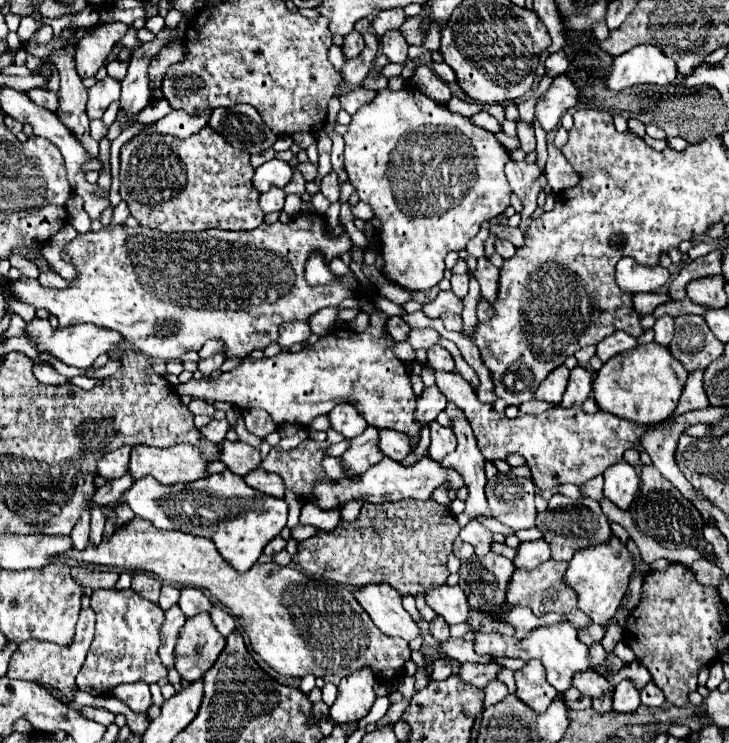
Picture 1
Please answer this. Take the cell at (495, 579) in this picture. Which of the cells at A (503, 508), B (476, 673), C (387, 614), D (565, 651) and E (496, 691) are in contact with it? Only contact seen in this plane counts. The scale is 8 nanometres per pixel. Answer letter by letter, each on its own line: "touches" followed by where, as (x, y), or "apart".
A: apart
B: apart
C: apart
D: touches (535, 630)
E: apart

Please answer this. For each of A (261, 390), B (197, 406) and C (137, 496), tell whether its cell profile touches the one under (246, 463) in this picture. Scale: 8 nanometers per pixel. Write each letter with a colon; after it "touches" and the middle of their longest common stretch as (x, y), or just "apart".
A: apart
B: apart
C: touches (234, 473)

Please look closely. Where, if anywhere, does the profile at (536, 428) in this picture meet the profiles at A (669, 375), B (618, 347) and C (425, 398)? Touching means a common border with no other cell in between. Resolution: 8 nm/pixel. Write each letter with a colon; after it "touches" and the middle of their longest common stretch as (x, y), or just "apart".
A: touches (622, 417)
B: apart
C: touches (441, 392)

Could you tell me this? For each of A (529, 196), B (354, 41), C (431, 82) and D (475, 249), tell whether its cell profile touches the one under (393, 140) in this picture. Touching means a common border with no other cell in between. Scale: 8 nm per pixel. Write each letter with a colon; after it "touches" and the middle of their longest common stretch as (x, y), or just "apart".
A: touches (506, 177)
B: apart
C: touches (426, 95)
D: touches (471, 238)

